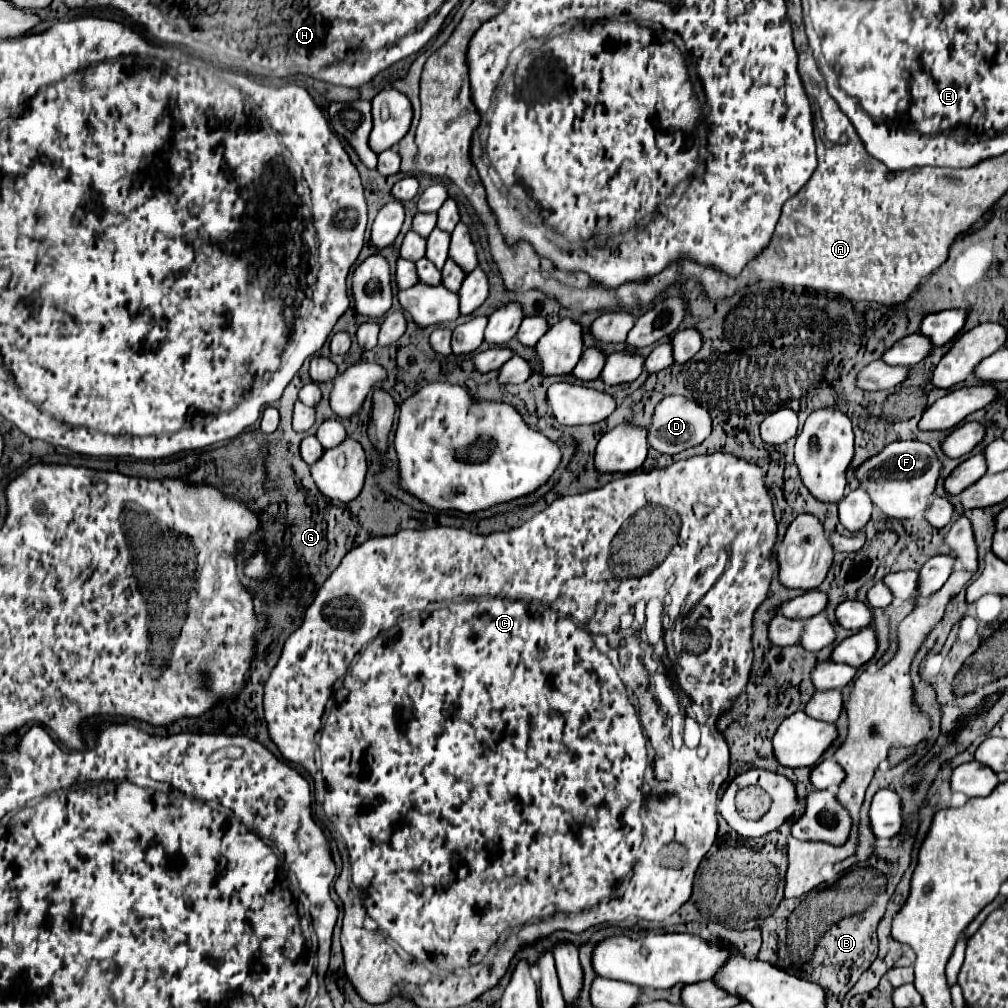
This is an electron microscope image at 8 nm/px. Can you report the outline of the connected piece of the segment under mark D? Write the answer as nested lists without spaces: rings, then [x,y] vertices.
[[[670,395],[670,397],[664,397],[654,409],[652,423],[648,425],[648,445],[658,453],[674,455],[702,443],[710,435],[710,429],[712,429],[712,419],[704,407],[700,407],[692,399]]]

